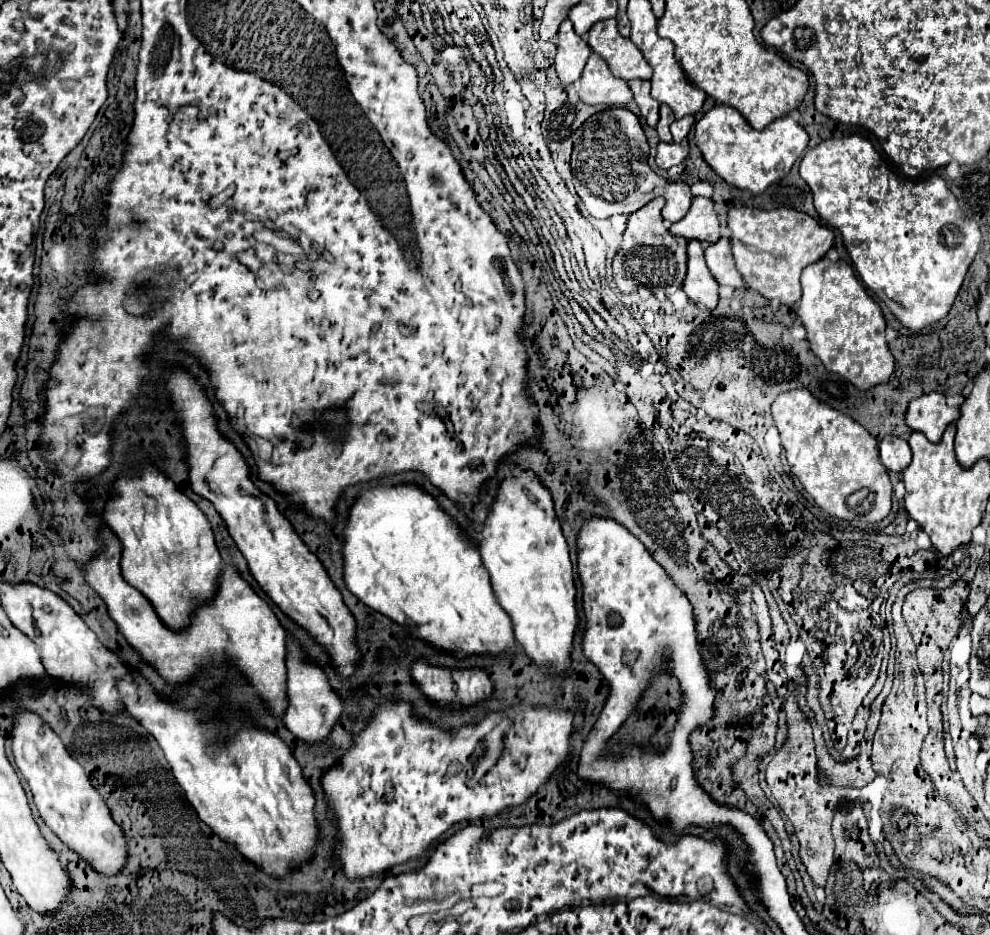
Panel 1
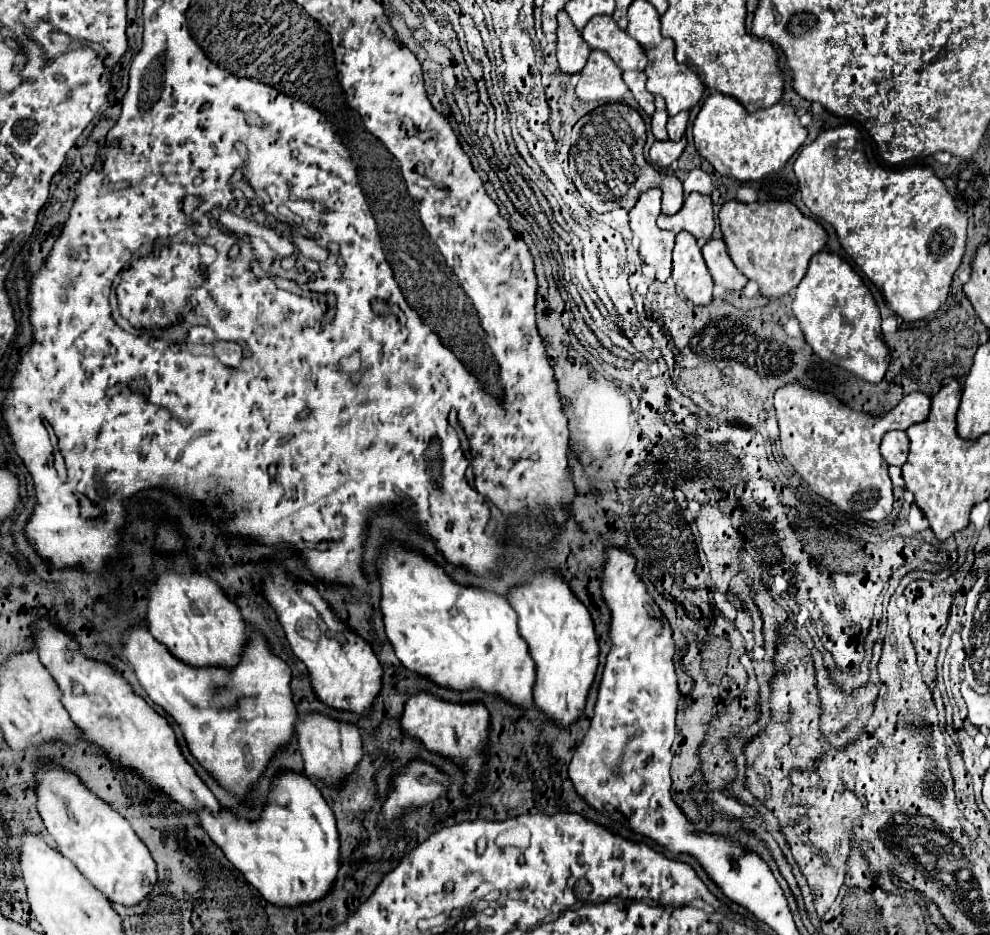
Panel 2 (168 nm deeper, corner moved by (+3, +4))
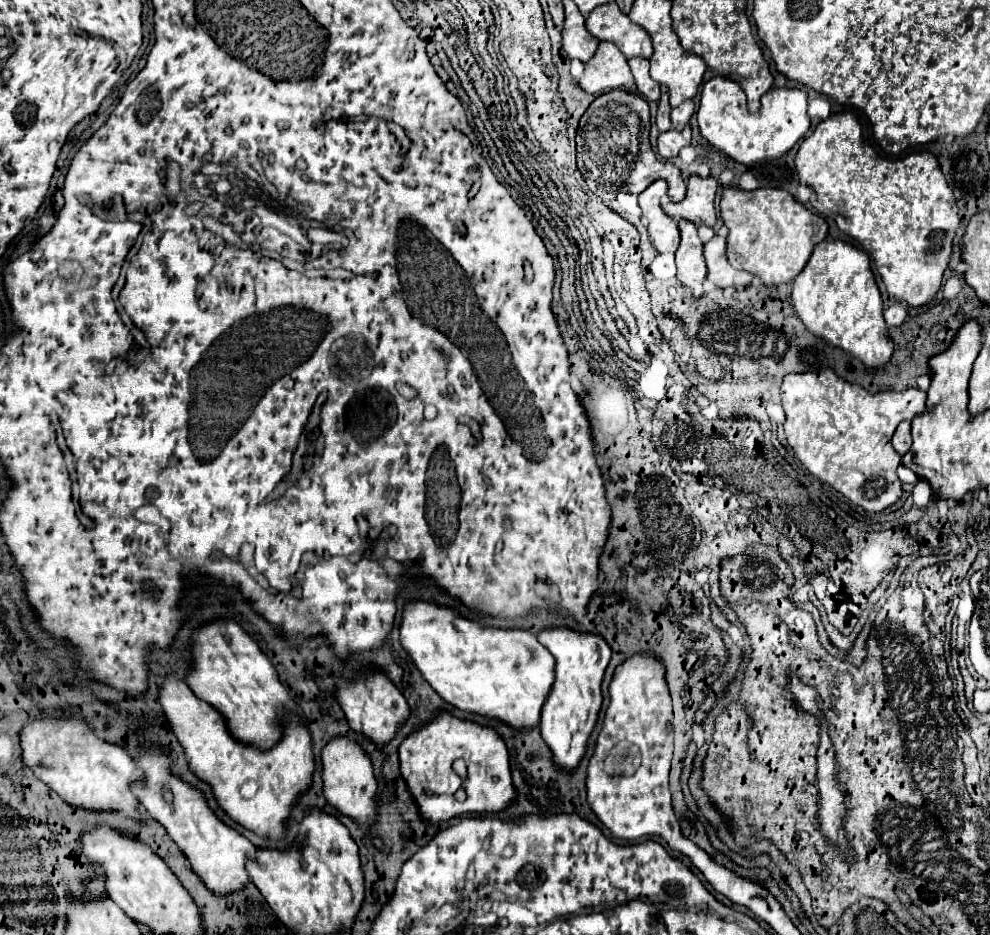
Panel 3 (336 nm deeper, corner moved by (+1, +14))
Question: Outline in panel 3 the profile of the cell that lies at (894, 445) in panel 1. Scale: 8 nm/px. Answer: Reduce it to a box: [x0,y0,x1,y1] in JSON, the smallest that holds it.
[892,422,912,454]

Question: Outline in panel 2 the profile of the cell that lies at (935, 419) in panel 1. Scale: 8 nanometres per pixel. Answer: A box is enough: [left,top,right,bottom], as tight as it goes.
[774,384,930,522]

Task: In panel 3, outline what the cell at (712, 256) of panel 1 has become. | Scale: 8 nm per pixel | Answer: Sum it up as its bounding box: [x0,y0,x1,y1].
[704,236,754,288]

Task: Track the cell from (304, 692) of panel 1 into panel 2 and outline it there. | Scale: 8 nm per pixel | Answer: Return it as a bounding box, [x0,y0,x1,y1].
[294,712,362,786]

